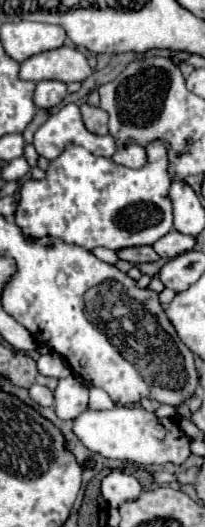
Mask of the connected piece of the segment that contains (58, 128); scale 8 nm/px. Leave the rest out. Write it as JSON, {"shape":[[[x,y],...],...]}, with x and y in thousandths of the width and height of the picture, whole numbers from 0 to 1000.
{"shape":[[[337,195],[288,214],[249,218],[190,241],[190,249],[171,252],[171,268],[161,268],[180,290],[220,298],[229,306],[278,302],[278,294],[298,294],[298,287],[317,287],[337,271],[405,275],[415,283],[454,287],[454,294],[493,294],[522,302],[571,287],[541,256],[483,260],[424,249],[395,226],[395,211],[366,195]]]}

